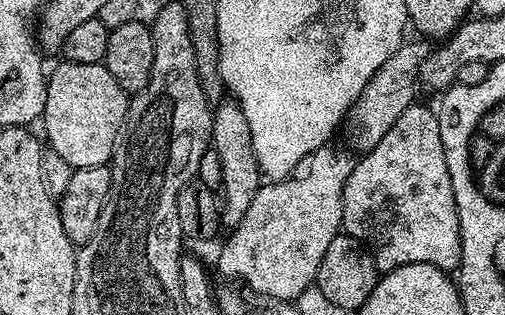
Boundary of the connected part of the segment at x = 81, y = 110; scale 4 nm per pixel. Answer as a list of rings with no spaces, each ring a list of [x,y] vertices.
[[[61,63],[52,68],[46,82],[46,101],[40,117],[40,125],[46,131],[45,143],[49,151],[60,154],[74,168],[109,165],[126,127],[131,97],[112,78],[105,63]]]

